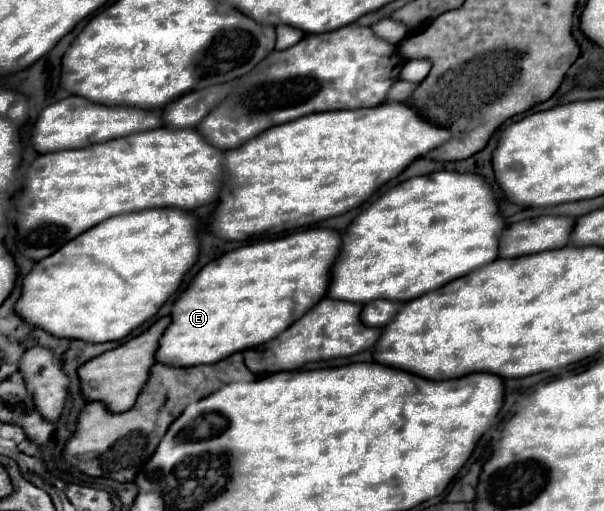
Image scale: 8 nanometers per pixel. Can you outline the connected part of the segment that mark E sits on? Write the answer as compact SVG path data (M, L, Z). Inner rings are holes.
M308 228L302 232L292 232L282 238L240 246L208 262L174 302L172 324L166 328L156 354L158 362L170 366L214 364L234 352L244 352L248 348L270 342L270 338L282 334L288 326L292 326L298 318L302 318L326 296L332 266L338 258L340 246L342 232L332 228Z

